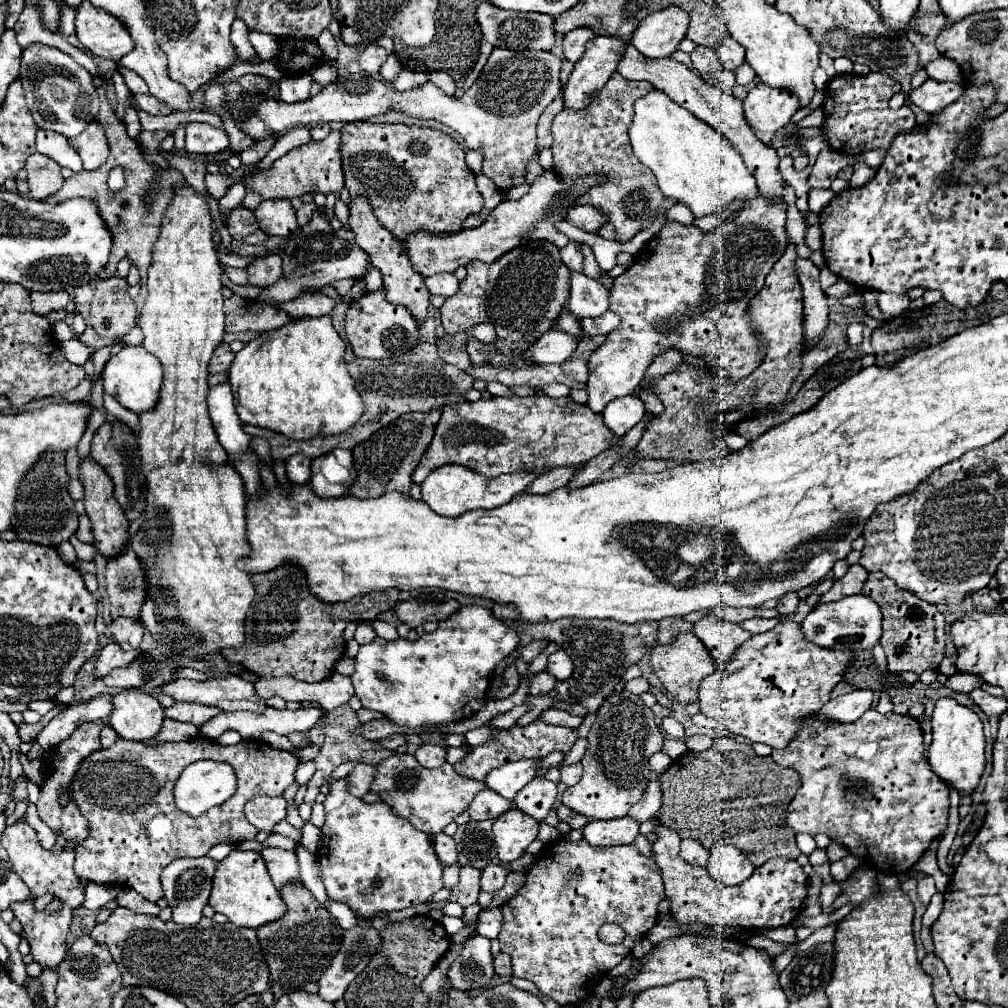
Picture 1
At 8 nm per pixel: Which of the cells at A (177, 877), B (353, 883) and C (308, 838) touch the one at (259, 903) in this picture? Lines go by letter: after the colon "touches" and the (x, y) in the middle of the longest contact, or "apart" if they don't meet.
A: touches (211, 882)
B: apart
C: apart

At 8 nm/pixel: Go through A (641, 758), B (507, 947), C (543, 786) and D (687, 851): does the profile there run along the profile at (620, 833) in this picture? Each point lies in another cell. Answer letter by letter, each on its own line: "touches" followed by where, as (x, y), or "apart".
A: touches (609, 818)
B: touches (605, 846)
C: apart
D: apart

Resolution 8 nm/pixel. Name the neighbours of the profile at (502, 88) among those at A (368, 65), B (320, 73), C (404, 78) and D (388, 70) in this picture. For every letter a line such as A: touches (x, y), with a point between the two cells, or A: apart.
A: touches (360, 65)
B: touches (336, 75)
C: touches (408, 89)
D: touches (384, 80)

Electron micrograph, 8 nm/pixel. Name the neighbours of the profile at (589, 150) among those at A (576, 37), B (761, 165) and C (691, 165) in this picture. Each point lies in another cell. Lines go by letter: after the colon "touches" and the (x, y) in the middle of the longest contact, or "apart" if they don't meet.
A: apart
B: touches (635, 80)
C: touches (631, 146)

